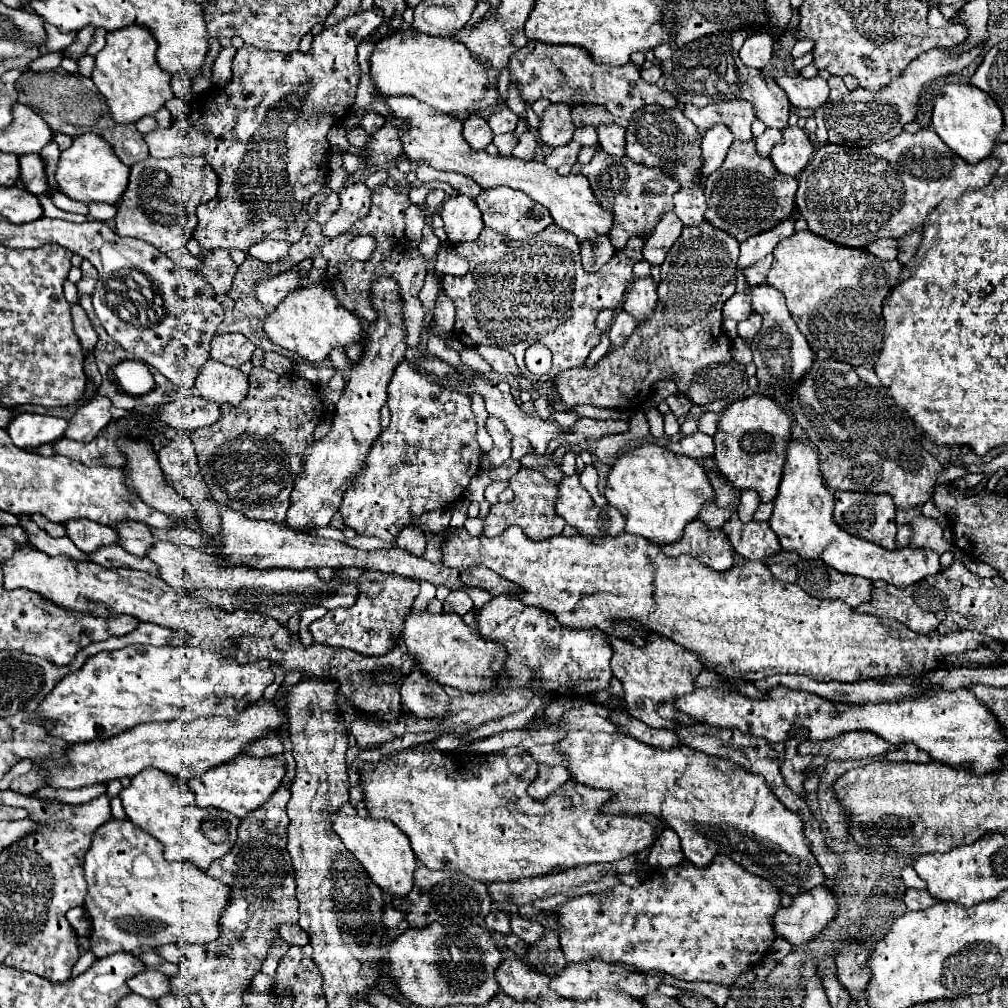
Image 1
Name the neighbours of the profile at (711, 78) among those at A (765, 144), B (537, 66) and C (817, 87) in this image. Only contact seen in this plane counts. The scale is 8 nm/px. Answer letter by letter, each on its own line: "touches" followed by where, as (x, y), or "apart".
A: touches (774, 127)
B: touches (672, 94)
C: touches (783, 91)

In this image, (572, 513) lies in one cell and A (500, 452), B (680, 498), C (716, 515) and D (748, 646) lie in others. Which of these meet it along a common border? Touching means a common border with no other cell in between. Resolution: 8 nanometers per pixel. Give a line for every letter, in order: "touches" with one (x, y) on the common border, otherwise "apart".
A: apart
B: touches (620, 512)
C: apart
D: touches (599, 538)

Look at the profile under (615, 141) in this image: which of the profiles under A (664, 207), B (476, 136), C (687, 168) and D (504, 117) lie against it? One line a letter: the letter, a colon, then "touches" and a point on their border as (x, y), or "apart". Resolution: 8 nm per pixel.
A: touches (611, 154)
B: apart
C: touches (625, 142)
D: apart

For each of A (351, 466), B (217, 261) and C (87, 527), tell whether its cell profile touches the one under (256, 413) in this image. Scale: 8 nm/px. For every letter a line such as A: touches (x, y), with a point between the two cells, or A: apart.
A: touches (294, 481)
B: apart
C: apart

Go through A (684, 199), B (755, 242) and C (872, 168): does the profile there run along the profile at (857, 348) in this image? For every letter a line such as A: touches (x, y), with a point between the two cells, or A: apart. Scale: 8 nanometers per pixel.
A: apart
B: touches (781, 240)
C: touches (834, 242)

